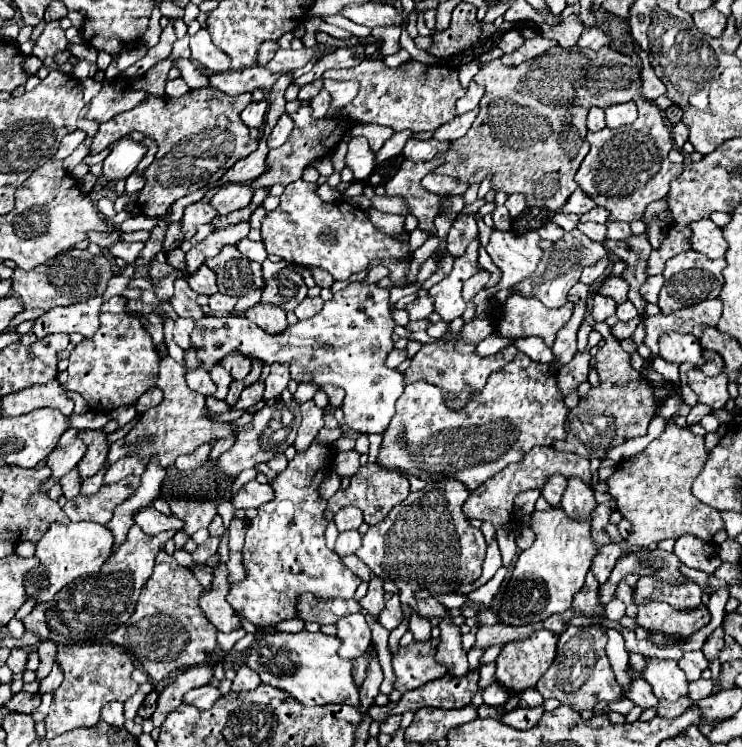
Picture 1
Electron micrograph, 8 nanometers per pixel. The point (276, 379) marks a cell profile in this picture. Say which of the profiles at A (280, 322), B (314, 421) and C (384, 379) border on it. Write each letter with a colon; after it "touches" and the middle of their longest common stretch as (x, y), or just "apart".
A: apart
B: apart
C: touches (284, 362)

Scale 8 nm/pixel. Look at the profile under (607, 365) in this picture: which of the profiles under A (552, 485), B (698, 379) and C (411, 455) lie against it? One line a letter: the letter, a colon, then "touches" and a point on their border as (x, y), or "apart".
A: apart
B: apart
C: touches (564, 430)

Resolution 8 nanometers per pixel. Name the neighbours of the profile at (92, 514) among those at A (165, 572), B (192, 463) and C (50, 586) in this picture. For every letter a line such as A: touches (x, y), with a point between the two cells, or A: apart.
A: apart
B: apart
C: touches (88, 520)

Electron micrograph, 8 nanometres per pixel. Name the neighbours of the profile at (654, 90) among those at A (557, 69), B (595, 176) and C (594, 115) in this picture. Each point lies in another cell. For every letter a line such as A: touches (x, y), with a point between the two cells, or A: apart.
A: touches (640, 78)
B: touches (647, 99)
C: apart

